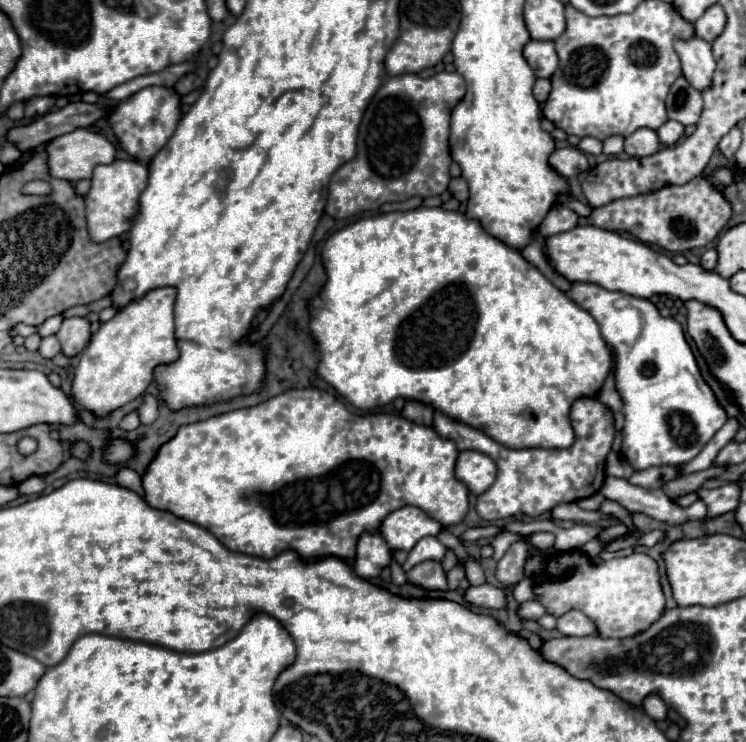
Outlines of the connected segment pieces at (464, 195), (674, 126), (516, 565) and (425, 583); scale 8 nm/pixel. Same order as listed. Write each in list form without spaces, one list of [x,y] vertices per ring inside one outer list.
[[[452,178],[448,190],[450,190],[450,194],[456,200],[460,200],[460,202],[466,202],[468,200],[468,184],[466,184],[464,178]]]
[[[668,120],[666,124],[662,124],[662,126],[656,130],[656,134],[658,134],[658,138],[660,138],[662,144],[672,146],[672,144],[676,144],[680,138],[684,138],[684,126],[682,126],[680,122],[676,122],[676,120]]]
[[[514,542],[504,558],[498,562],[496,578],[504,584],[516,584],[524,578],[524,562],[528,556],[526,542]]]
[[[426,560],[424,564],[414,566],[408,572],[408,580],[422,586],[422,588],[438,588],[444,590],[446,588],[446,572],[442,570],[442,564],[436,560]]]

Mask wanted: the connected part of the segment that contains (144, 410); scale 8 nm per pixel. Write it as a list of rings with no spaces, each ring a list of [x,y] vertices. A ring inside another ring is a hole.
[[[146,394],[142,406],[138,408],[140,422],[142,424],[152,424],[158,418],[158,412],[160,412],[160,398],[154,396],[154,394]]]

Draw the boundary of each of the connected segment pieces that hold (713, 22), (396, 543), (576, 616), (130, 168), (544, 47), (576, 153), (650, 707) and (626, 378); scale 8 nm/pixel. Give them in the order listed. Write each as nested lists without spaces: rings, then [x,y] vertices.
[[[720,4],[710,6],[704,16],[700,16],[700,20],[696,20],[694,28],[696,28],[696,36],[700,36],[702,40],[716,40],[716,36],[720,36],[720,32],[724,30],[726,24],[726,14],[720,8]]]
[[[404,506],[390,512],[378,532],[390,544],[392,550],[412,550],[412,546],[424,536],[436,536],[442,524],[432,520],[426,512],[416,506]]]
[[[568,610],[558,618],[556,628],[566,636],[590,636],[596,634],[596,624],[580,610]]]
[[[114,160],[112,164],[96,166],[90,182],[90,192],[84,198],[90,238],[94,242],[106,242],[128,232],[128,228],[132,226],[132,216],[136,216],[140,192],[144,192],[148,184],[148,168],[136,160]]]
[[[530,40],[524,46],[524,58],[528,66],[534,70],[536,78],[550,78],[558,68],[558,54],[556,54],[554,42]]]
[[[556,148],[552,154],[550,154],[550,166],[564,178],[570,178],[570,176],[576,176],[578,172],[584,172],[588,170],[588,160],[584,156],[584,152],[580,152],[578,148]]]
[[[654,692],[652,696],[646,696],[642,706],[644,706],[644,712],[646,712],[652,720],[662,720],[662,718],[666,718],[666,704],[664,704],[664,700],[660,698],[658,692]]]
[[[574,282],[572,290],[566,292],[578,306],[588,310],[592,318],[600,324],[604,340],[612,346],[618,356],[616,362],[616,388],[624,400],[626,424],[622,454],[636,468],[646,470],[652,466],[664,464],[682,464],[698,456],[698,452],[708,444],[708,440],[724,426],[726,412],[716,404],[716,398],[708,384],[702,380],[694,354],[684,338],[682,326],[658,314],[656,306],[650,300],[628,296],[624,292],[608,292],[596,284]]]

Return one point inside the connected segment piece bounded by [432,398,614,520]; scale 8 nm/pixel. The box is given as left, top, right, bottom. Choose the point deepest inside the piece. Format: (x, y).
(532, 481)

